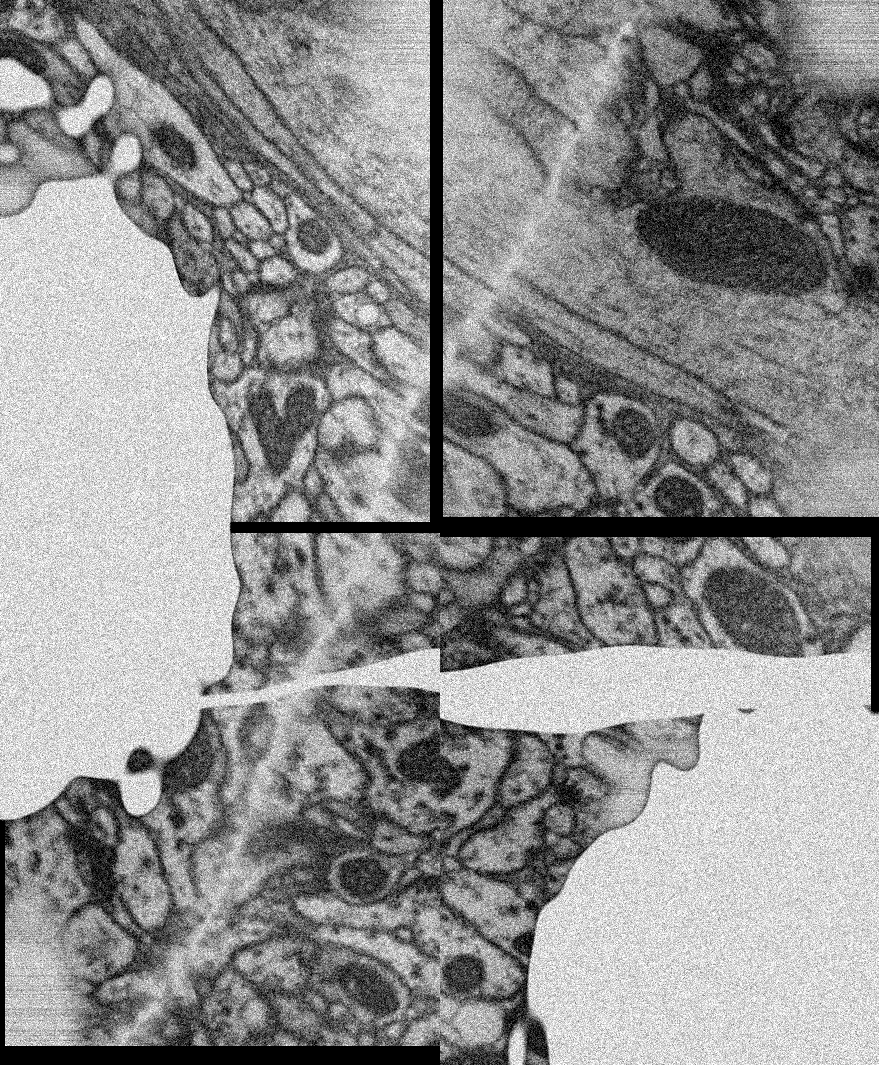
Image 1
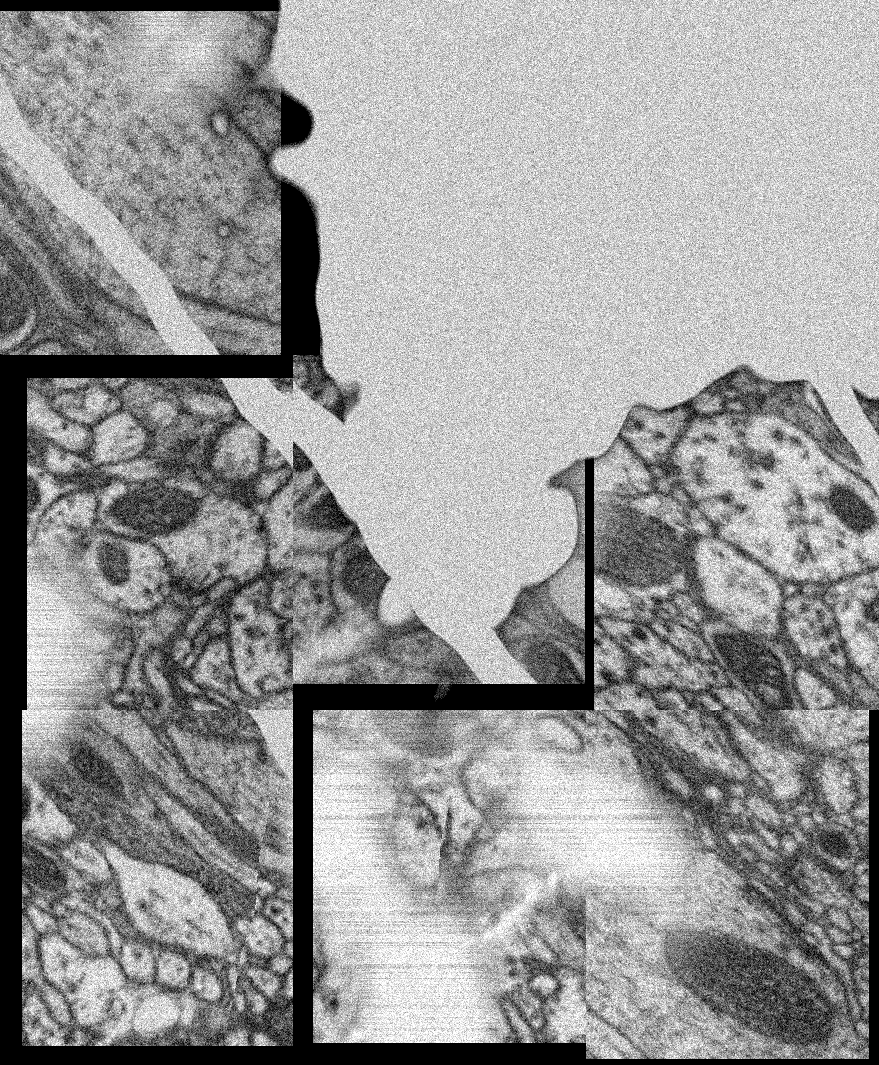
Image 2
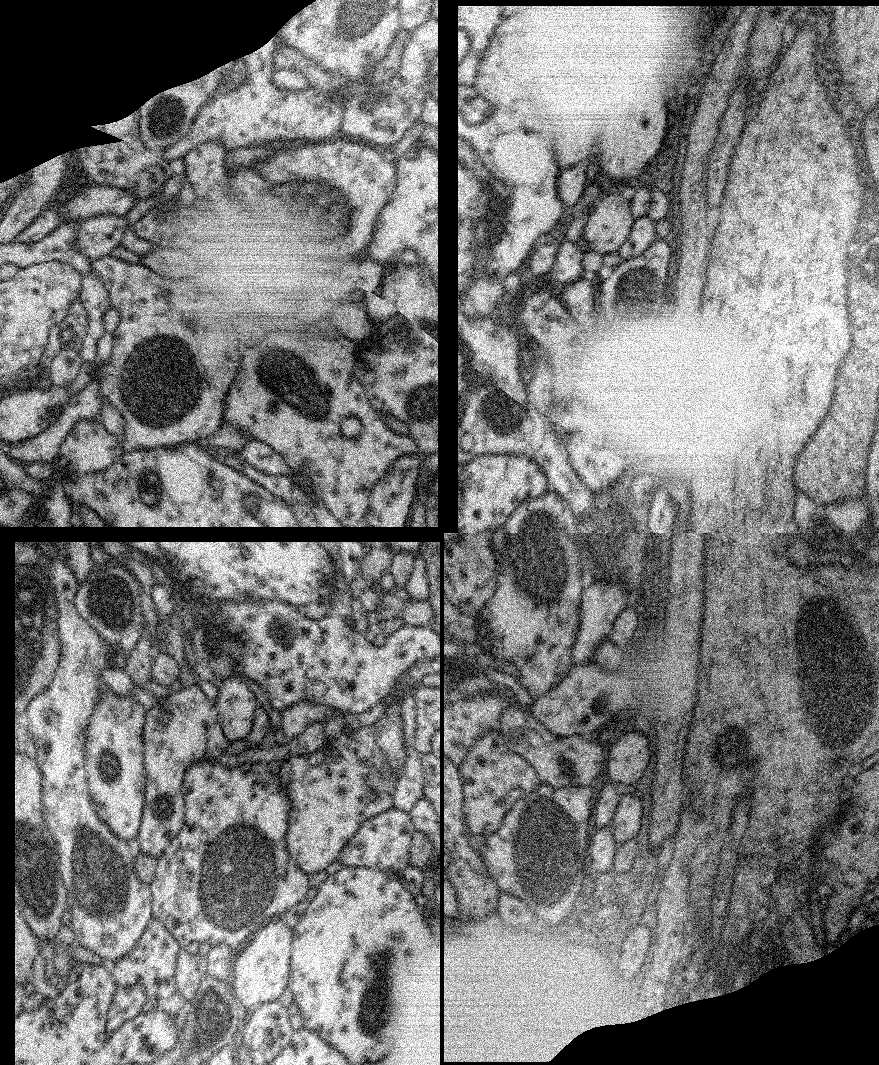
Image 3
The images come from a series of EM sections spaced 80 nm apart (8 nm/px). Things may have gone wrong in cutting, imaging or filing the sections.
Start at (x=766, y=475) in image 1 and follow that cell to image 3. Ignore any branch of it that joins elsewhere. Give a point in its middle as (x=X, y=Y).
(x=627, y=823)

